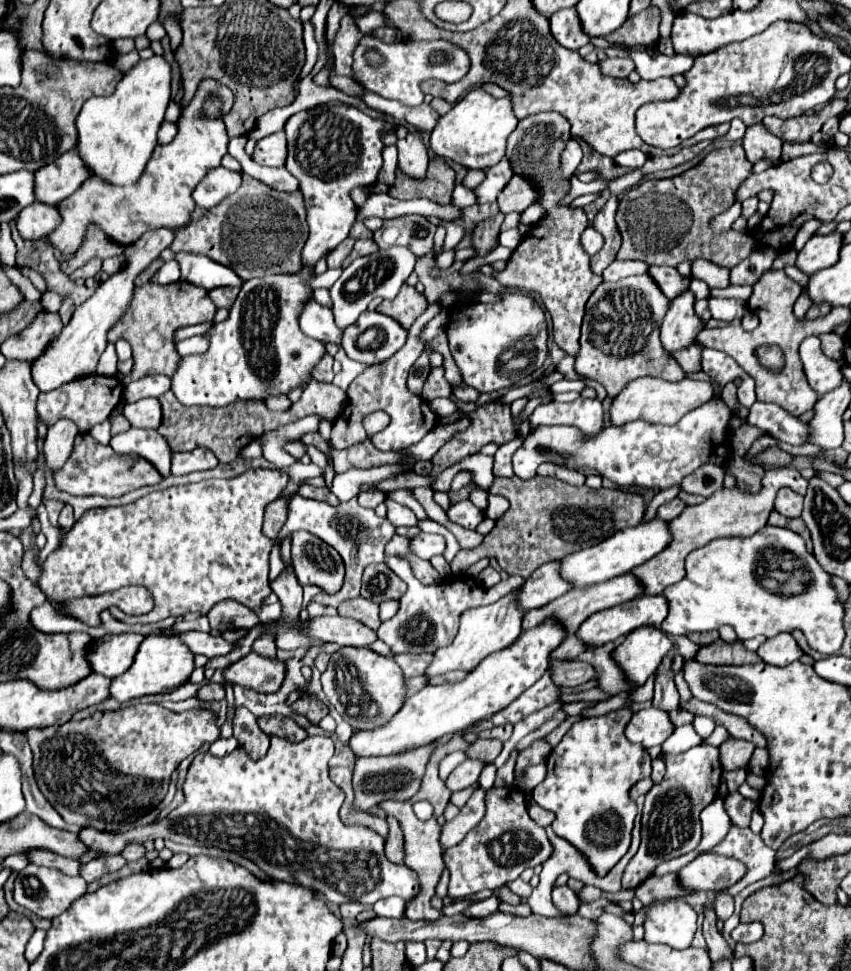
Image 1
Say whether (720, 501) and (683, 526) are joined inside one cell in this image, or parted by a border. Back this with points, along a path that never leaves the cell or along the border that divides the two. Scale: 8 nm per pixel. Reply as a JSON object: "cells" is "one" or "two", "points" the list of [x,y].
{"cells":"one","points":[[707,523]]}

